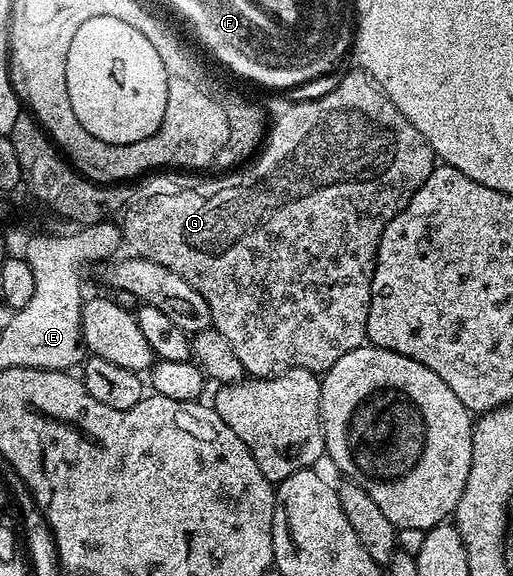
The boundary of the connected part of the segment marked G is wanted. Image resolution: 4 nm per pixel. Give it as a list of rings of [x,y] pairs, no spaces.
[[[361,69],[353,70],[354,71],[348,72],[331,91],[326,91],[323,95],[316,96],[315,99],[312,99],[312,97],[302,97],[302,107],[294,107],[294,111],[290,111],[290,115],[286,115],[286,119],[282,119],[282,123],[278,123],[278,127],[270,127],[264,139],[264,146],[260,151],[260,155],[263,155],[266,159],[255,158],[245,169],[238,169],[233,173],[223,174],[226,175],[223,179],[201,179],[201,177],[198,176],[201,174],[198,173],[171,174],[174,176],[172,176],[167,183],[160,184],[158,192],[156,192],[155,195],[147,194],[145,198],[143,198],[140,206],[135,210],[139,211],[130,219],[130,231],[128,227],[129,246],[131,243],[131,245],[138,250],[135,252],[137,252],[141,258],[156,261],[156,265],[164,265],[164,269],[172,269],[172,273],[180,273],[180,277],[184,277],[184,281],[188,281],[188,285],[192,285],[192,289],[196,289],[196,293],[200,293],[200,297],[204,297],[204,301],[208,301],[212,327],[219,331],[225,340],[232,345],[236,351],[236,356],[240,357],[240,361],[243,362],[247,376],[269,377],[275,373],[285,373],[289,371],[291,367],[308,369],[315,373],[325,373],[329,367],[336,365],[336,361],[340,361],[340,357],[344,357],[344,353],[352,353],[352,349],[363,346],[363,344],[367,342],[366,326],[368,325],[368,311],[370,309],[370,302],[372,301],[372,277],[374,276],[374,262],[378,256],[380,237],[384,233],[388,221],[392,221],[392,217],[396,217],[396,213],[400,213],[406,208],[408,201],[412,201],[416,189],[420,189],[420,185],[424,185],[424,181],[428,181],[428,177],[434,172],[436,156],[432,145],[428,145],[424,133],[420,133],[420,129],[416,129],[416,125],[412,125],[412,121],[408,121],[408,117],[404,117],[404,113],[400,113],[400,109],[396,109],[396,105],[390,100],[389,94],[369,73]]]

